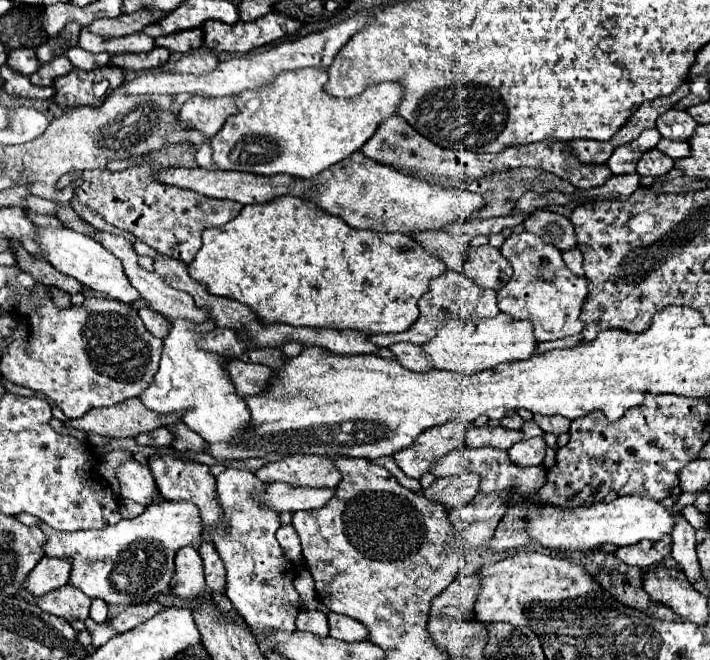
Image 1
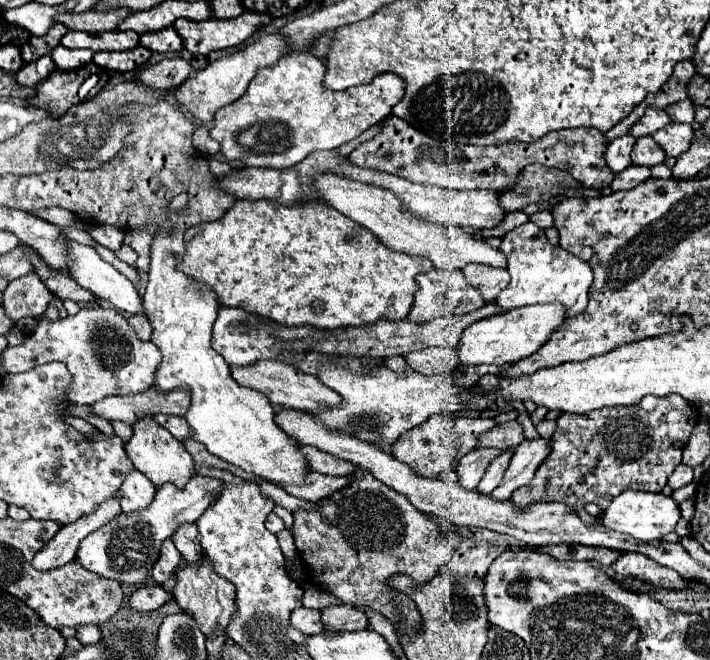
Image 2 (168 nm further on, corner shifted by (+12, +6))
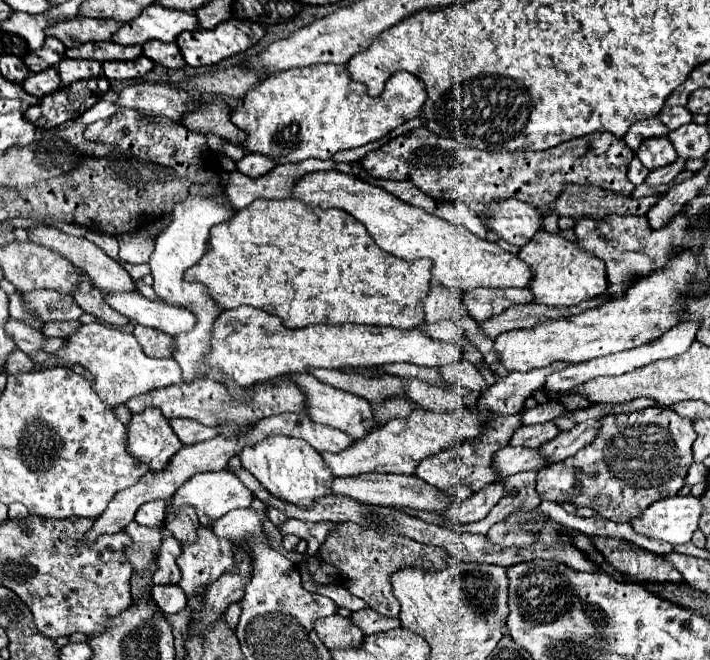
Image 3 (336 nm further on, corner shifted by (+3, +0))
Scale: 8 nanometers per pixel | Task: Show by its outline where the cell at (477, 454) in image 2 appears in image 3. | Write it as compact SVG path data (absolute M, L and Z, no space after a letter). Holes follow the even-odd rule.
M505 446L501 452L497 452L497 458L493 460L493 466L497 472L507 478L517 472L525 470L541 470L545 466L545 458L539 454L537 448L525 448L525 446Z

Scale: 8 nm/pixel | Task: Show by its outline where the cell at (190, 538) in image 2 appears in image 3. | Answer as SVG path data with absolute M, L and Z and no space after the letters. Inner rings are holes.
M185 506L185 508L179 508L179 510L167 512L165 528L169 528L179 542L193 542L195 532L199 528L199 520L197 520L195 510Z

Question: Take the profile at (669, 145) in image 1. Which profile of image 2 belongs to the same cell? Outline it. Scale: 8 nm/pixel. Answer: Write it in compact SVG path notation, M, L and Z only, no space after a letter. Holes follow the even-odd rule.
M670 124L668 128L662 128L652 134L656 144L666 152L666 156L678 158L682 152L690 148L694 136L694 128L690 124Z

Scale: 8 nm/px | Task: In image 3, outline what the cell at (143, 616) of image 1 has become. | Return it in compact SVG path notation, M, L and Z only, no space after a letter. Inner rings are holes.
M153 586L151 596L165 614L175 614L187 606L187 596L181 586Z

